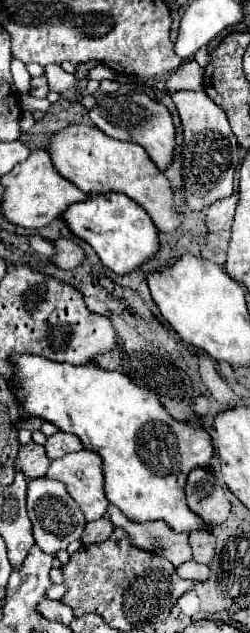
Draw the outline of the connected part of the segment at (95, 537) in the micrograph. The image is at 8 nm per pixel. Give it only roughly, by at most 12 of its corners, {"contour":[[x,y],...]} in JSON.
{"contour":[[104,516],[84,526],[82,544],[110,538],[114,526]]}

